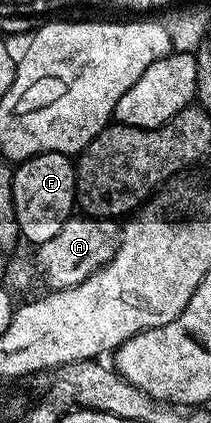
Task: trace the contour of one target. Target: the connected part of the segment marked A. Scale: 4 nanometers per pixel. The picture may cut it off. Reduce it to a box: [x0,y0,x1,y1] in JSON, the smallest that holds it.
[35,213,118,291]

